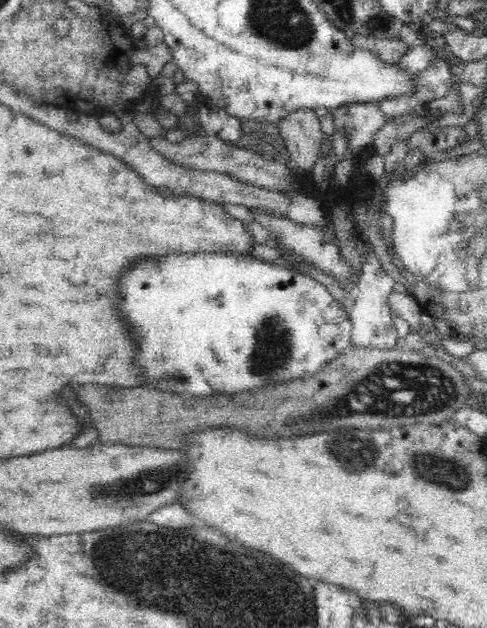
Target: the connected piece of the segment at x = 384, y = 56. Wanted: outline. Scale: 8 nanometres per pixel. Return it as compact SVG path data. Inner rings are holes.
M356 36L353 40L359 47L371 51L381 60L397 64L401 64L401 60L411 52L411 48L415 48L415 44L407 44L400 37L384 39Z

